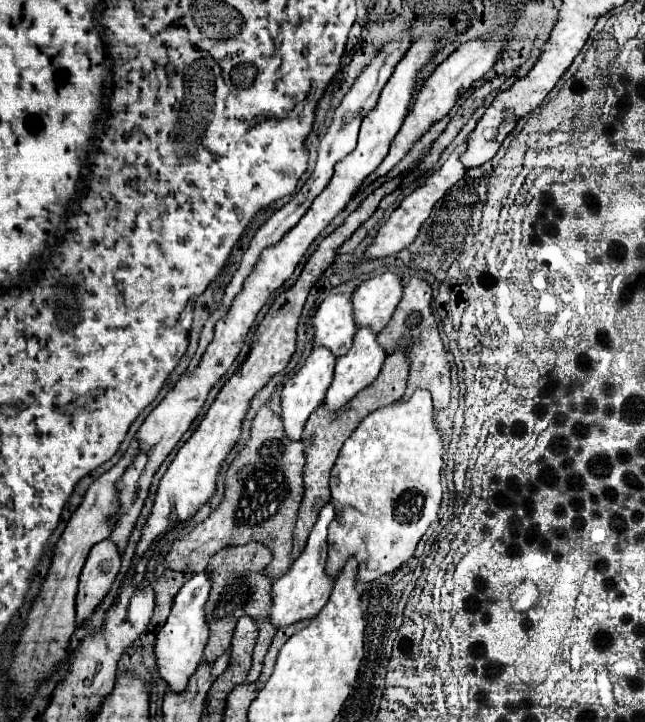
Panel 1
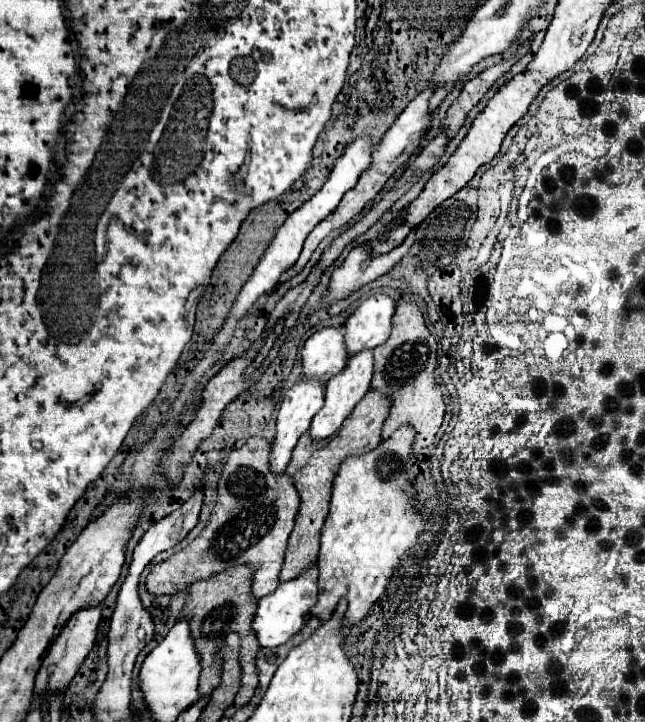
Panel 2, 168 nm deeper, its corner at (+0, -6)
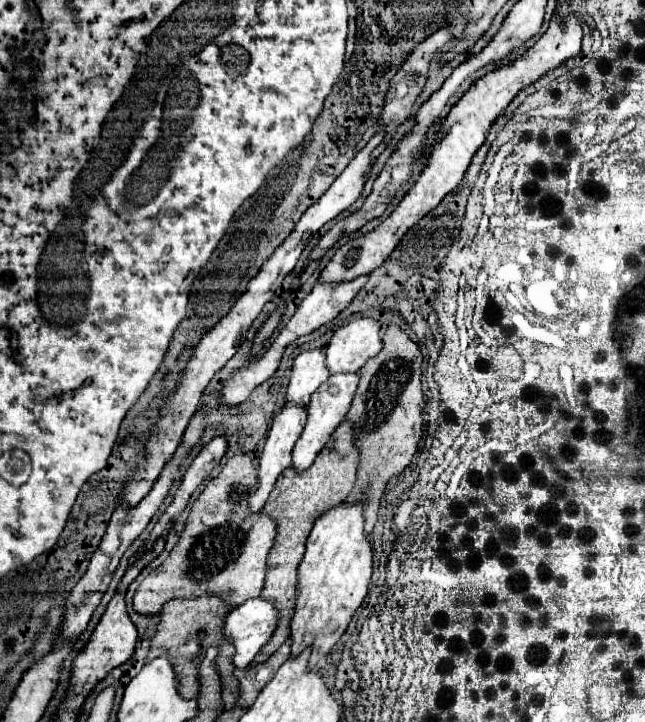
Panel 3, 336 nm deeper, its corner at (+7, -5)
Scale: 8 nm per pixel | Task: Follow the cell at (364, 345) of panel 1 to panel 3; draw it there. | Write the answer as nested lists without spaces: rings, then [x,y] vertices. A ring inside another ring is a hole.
[[[336,374],[336,376],[330,376],[312,394],[312,400],[308,404],[308,422],[304,426],[304,432],[302,432],[300,440],[296,442],[296,446],[292,450],[292,468],[294,470],[302,472],[302,470],[306,470],[306,468],[310,468],[314,464],[314,458],[318,456],[318,452],[324,448],[324,444],[328,442],[328,438],[336,430],[336,426],[348,414],[352,398],[354,398],[354,392],[356,392],[356,386],[358,386],[358,374]]]

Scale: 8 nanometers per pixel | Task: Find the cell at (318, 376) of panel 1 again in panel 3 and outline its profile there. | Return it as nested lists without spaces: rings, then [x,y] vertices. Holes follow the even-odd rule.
[[[286,404],[282,408],[282,412],[278,412],[274,416],[274,422],[272,422],[272,428],[268,432],[268,438],[266,438],[266,446],[260,454],[260,460],[258,460],[258,470],[256,470],[256,476],[258,476],[258,490],[248,498],[248,506],[250,506],[250,514],[256,514],[262,510],[262,506],[266,504],[268,500],[268,494],[272,492],[278,476],[290,466],[290,454],[292,454],[292,448],[296,444],[296,440],[300,438],[302,430],[304,430],[304,424],[306,424],[306,408],[304,406],[290,406]]]

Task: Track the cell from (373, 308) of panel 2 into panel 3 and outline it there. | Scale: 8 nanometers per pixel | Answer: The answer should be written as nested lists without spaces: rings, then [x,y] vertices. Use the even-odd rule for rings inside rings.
[[[356,318],[338,328],[326,346],[326,366],[330,374],[360,372],[360,368],[380,352],[382,326],[372,318]]]

